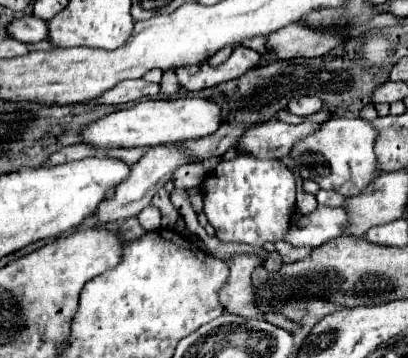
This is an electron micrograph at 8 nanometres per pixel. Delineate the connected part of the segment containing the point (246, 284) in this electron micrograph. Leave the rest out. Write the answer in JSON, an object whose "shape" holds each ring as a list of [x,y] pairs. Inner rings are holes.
{"shape":[[[242,253],[234,255],[226,263],[230,267],[230,277],[220,293],[222,305],[226,307],[226,311],[242,317],[260,317],[258,309],[254,309],[254,289],[250,283],[250,275],[260,265],[260,257]]]}

